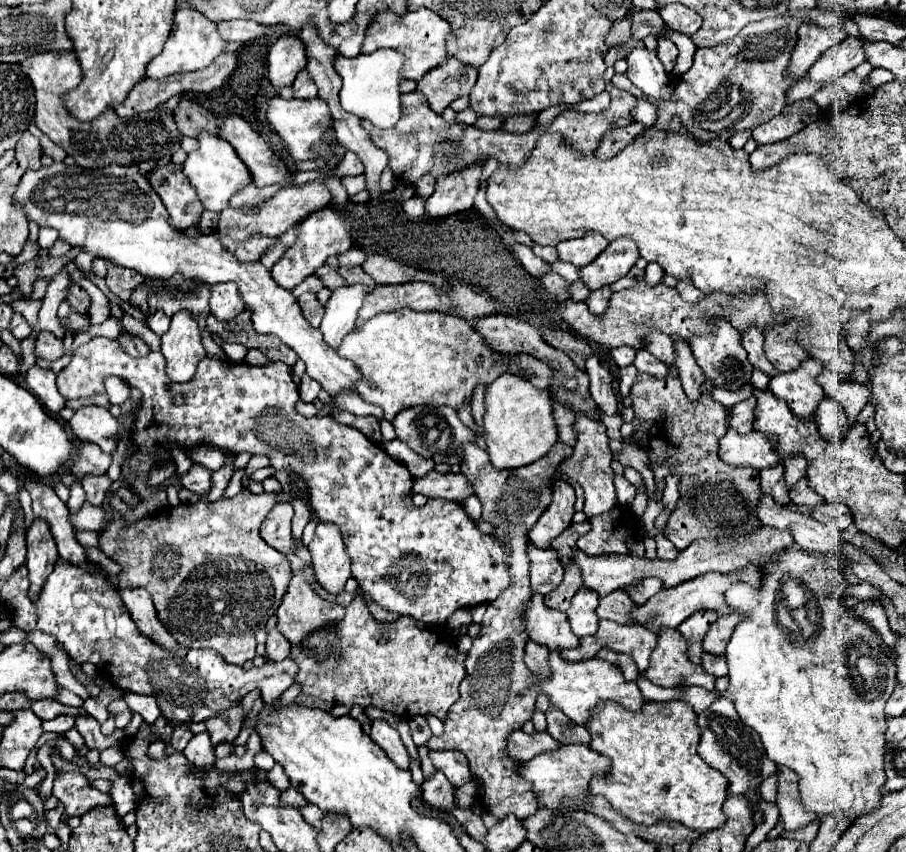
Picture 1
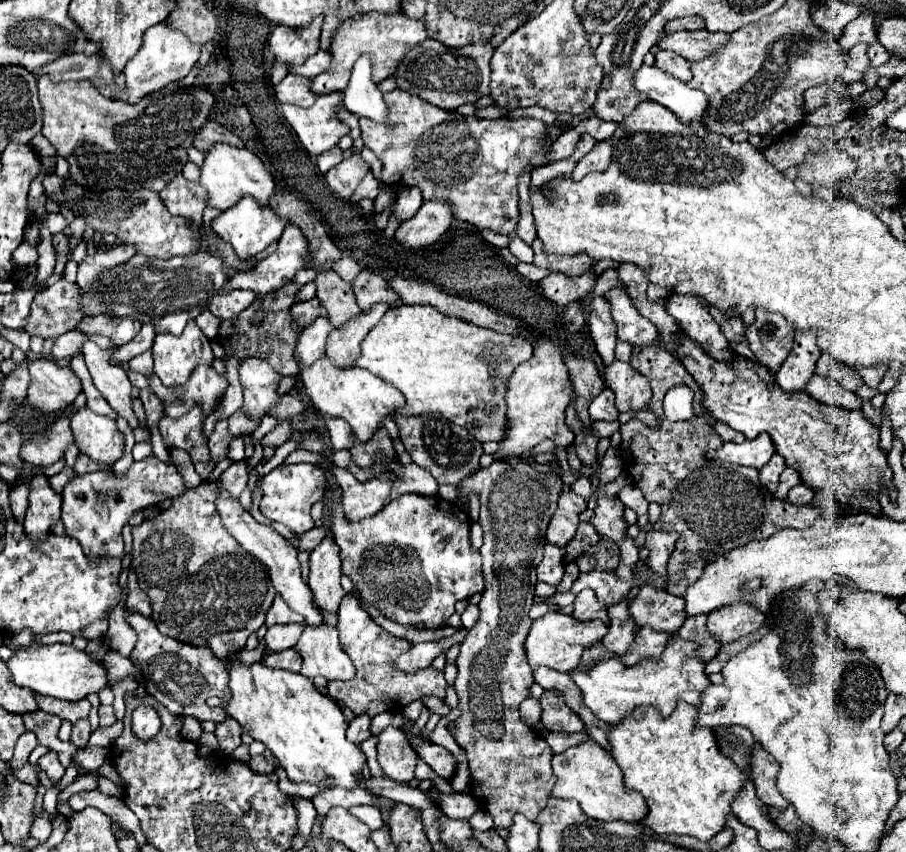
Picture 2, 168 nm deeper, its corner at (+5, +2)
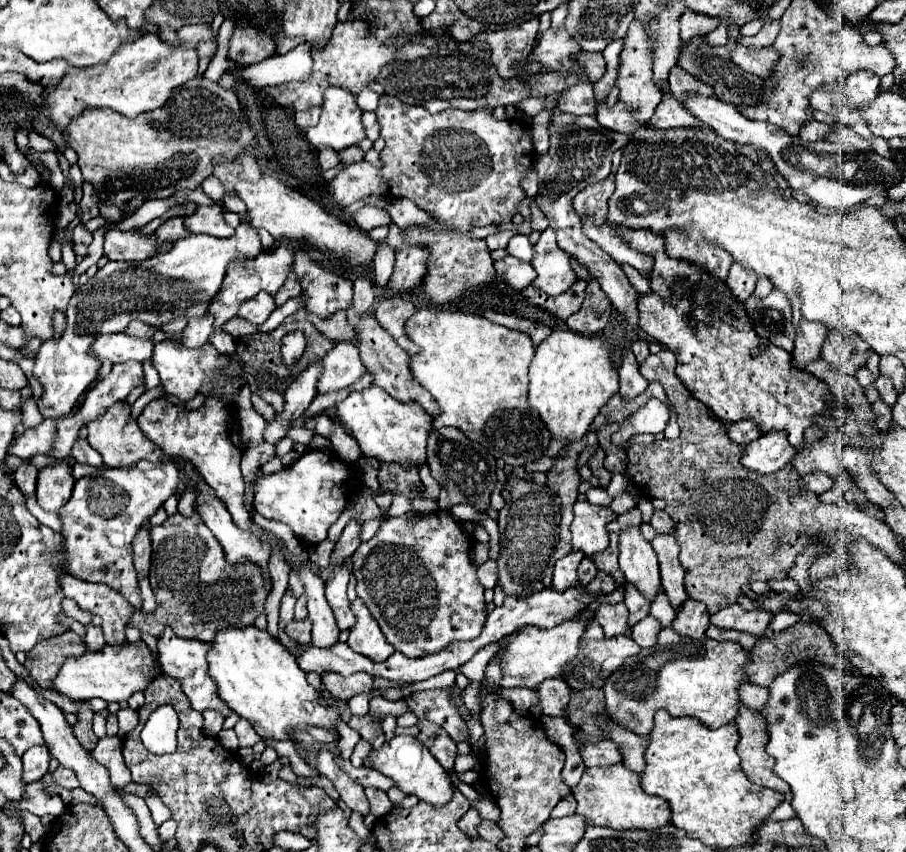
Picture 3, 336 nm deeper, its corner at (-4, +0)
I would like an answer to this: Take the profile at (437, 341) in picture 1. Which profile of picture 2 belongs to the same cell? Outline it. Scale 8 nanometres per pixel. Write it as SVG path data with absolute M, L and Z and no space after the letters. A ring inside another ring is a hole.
M399 304L389 308L389 312L381 318L381 324L377 324L367 334L361 344L361 358L357 360L357 366L381 376L405 396L405 416L439 412L457 426L467 428L479 442L501 442L505 440L505 388L509 382L507 378L521 362L529 360L531 354L531 342L521 336L497 334L493 330L485 330L475 324L449 318L437 312L433 306Z

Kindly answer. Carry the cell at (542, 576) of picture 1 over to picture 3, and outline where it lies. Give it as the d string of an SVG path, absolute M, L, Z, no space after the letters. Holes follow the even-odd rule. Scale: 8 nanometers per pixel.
M570 552L566 554L564 558L556 560L554 564L554 580L552 580L552 588L562 592L570 586L578 586L578 576L576 576L576 570L578 570L578 564L582 562L584 554L582 552Z

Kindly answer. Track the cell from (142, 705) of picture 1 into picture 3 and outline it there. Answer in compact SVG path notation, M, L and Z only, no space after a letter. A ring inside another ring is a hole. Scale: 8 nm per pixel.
M66 574L60 576L60 586L66 598L102 618L102 630L108 644L120 646L128 642L124 636L124 628L136 610L120 592L104 584L88 584Z

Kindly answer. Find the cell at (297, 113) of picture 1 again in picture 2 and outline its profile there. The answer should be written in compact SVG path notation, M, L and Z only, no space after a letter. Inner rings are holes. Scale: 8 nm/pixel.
M341 92L319 96L311 108L283 104L283 114L287 122L293 126L301 144L311 156L319 156L321 152L331 150L345 134L349 134L349 126L337 118L337 108L341 104Z

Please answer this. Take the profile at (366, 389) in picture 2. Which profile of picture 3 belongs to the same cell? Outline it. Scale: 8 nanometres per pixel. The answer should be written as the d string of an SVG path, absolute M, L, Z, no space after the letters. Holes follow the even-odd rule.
M372 382L368 388L360 392L352 390L334 408L340 422L358 440L364 456L372 456L386 462L394 460L400 462L402 466L420 464L426 460L426 438L432 428L432 422L430 422L430 414L426 414L420 404L416 402L404 404Z

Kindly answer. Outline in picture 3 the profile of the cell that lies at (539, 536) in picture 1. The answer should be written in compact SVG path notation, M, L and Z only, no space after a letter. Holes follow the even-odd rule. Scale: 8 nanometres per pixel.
M578 500L574 504L572 548L584 552L586 556L600 552L608 546L606 524L614 520L616 514L606 506L594 506L588 500Z

